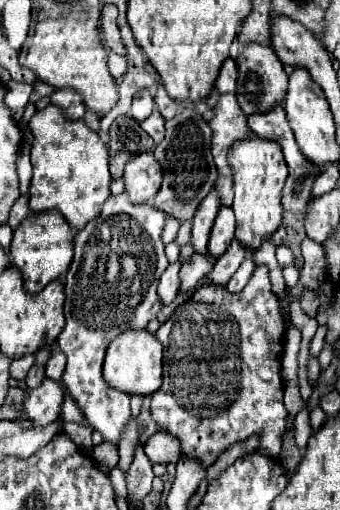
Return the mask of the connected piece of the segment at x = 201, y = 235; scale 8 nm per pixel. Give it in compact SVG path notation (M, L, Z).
M209 192L209 196L199 204L199 210L193 218L193 246L197 254L205 254L207 252L207 240L209 240L209 232L211 226L215 222L215 216L219 212L219 196L215 196L215 192Z

